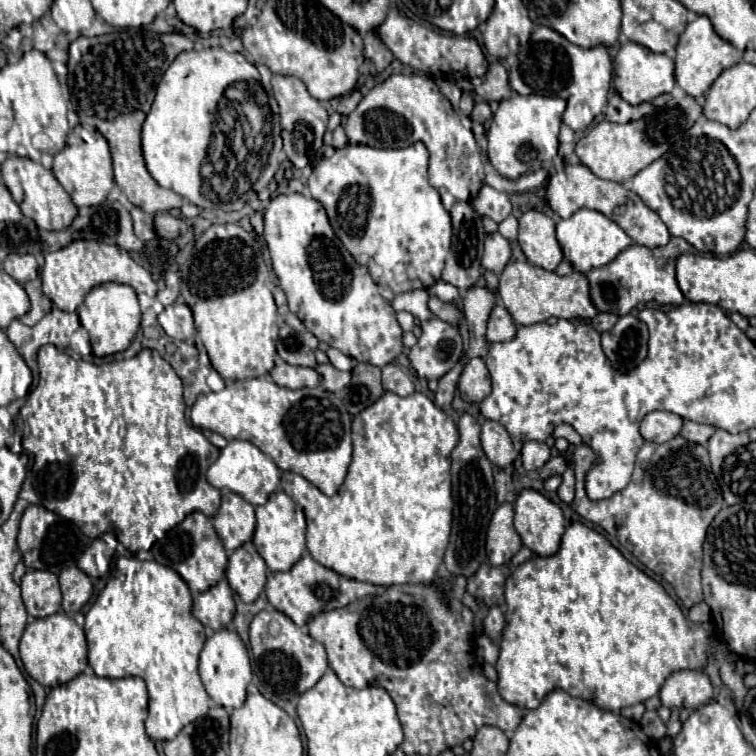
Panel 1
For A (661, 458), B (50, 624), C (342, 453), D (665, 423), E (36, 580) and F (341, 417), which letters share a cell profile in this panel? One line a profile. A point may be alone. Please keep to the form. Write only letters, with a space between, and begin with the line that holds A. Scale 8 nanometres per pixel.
A
B
C F
D
E

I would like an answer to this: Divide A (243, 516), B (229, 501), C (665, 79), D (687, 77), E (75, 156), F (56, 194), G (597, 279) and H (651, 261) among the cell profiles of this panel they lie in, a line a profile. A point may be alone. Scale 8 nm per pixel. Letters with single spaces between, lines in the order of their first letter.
A B
C
D
E
F
G H

